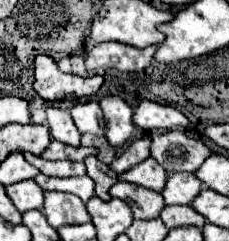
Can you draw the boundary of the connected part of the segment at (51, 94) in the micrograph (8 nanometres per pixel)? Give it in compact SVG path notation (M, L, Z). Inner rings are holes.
M39 55L35 59L35 91L45 99L45 101L63 101L69 97L93 97L103 85L101 75L93 77L79 77L79 75L69 75L57 69L57 63L47 57Z

